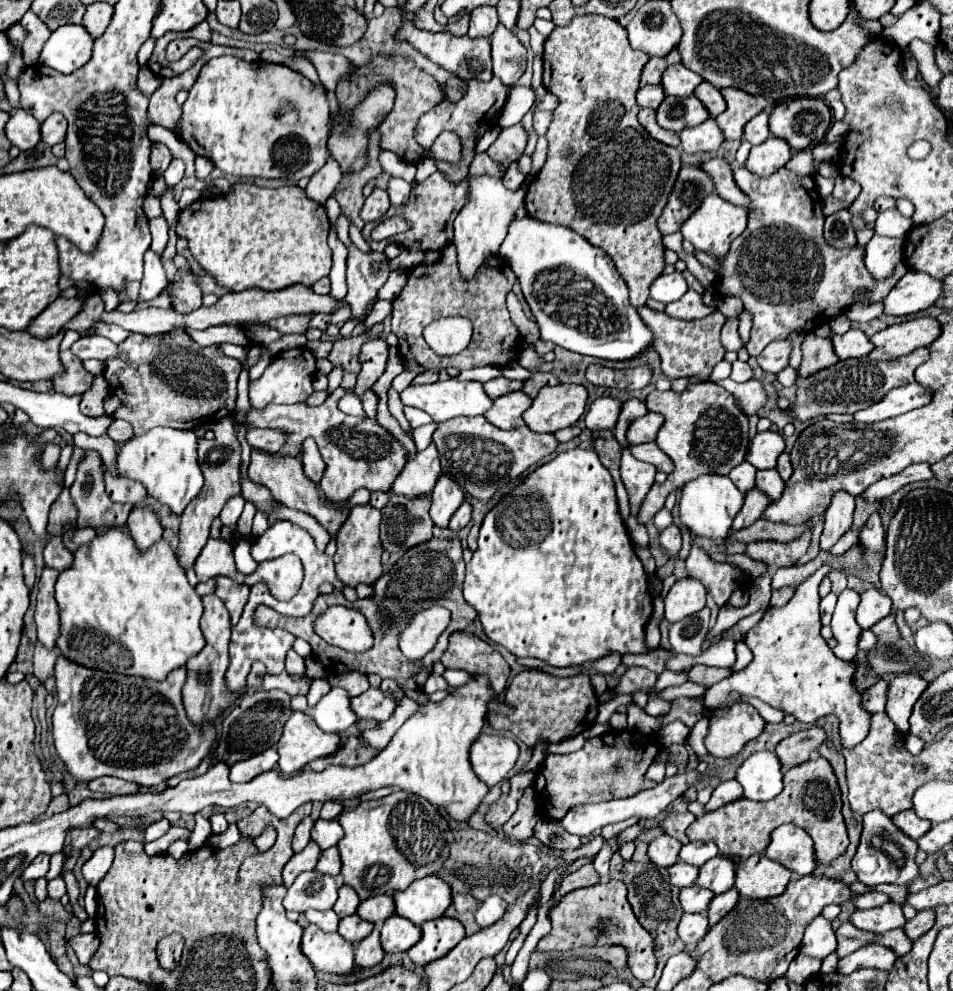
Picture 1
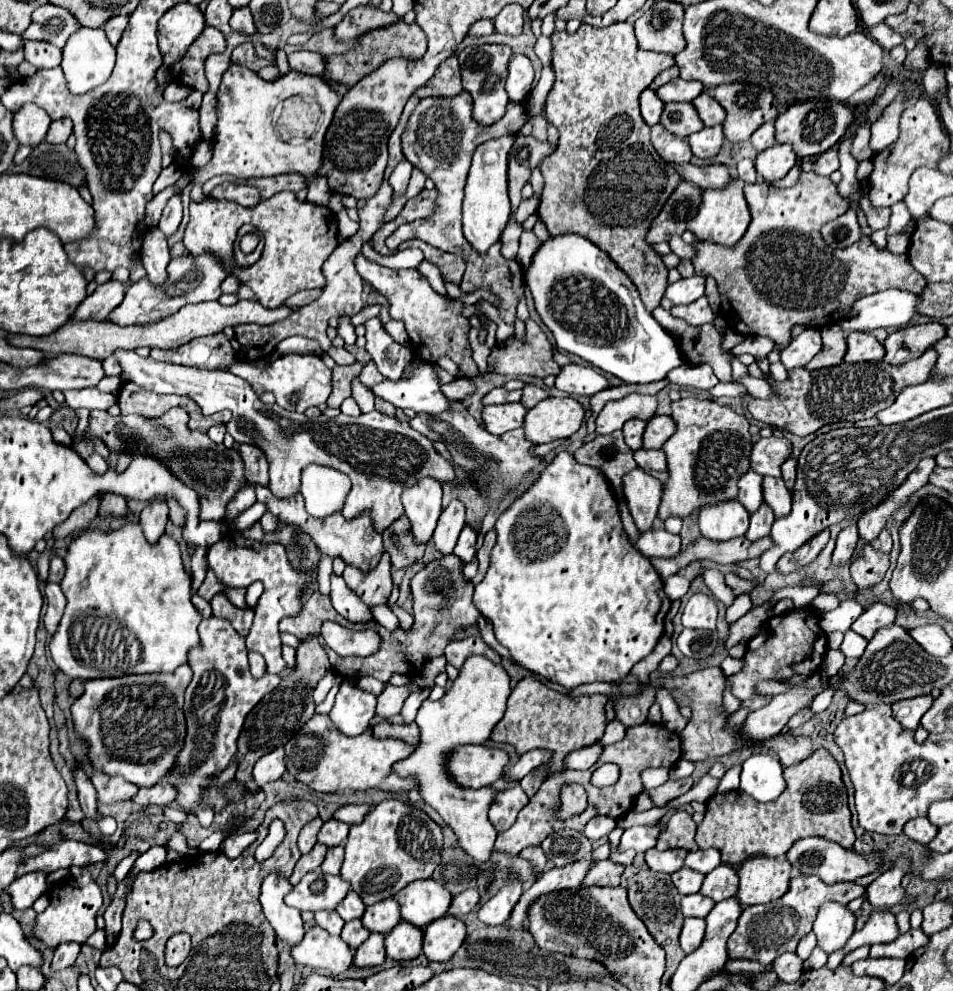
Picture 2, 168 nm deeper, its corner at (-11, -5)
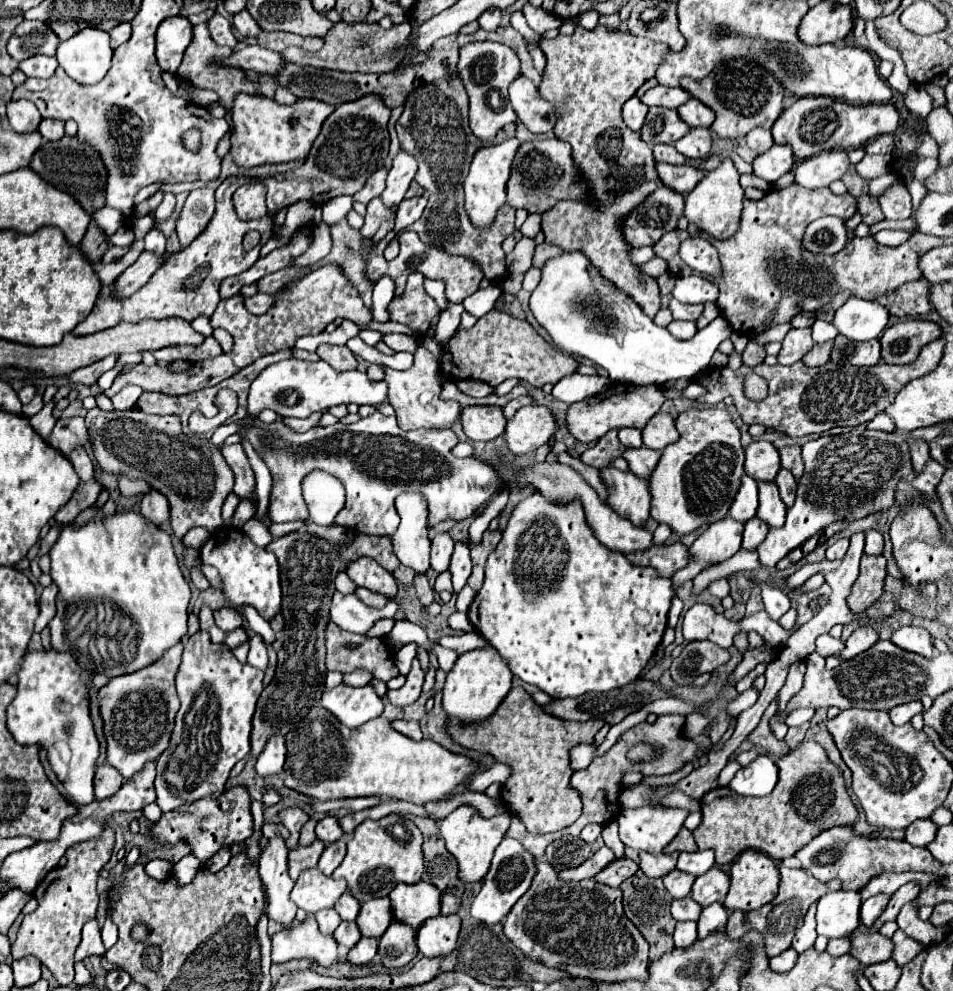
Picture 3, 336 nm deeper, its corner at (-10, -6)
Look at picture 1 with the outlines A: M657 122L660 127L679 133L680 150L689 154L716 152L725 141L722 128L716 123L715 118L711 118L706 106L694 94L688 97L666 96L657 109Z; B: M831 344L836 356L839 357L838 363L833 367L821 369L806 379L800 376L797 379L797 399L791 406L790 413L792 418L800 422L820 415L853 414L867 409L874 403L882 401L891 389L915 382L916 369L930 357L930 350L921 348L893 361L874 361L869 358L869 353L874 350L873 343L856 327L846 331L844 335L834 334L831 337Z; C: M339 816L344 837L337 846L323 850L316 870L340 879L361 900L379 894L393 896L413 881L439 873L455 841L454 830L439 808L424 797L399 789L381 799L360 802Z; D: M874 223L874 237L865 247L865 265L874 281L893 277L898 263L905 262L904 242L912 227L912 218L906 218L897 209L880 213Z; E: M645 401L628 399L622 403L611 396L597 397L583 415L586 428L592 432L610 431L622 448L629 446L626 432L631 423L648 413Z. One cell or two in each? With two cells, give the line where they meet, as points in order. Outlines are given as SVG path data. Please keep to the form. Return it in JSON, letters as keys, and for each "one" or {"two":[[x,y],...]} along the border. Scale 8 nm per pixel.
{"A":{"two":[[710,118],[693,126],[686,126],[679,133]]},"B":{"two":[[868,356],[853,357],[839,360]]},"C":{"two":[[337,845],[341,860],[340,878]]},"D":{"two":[[875,234],[890,237],[904,239]]},"E":{"two":[[623,403],[618,417],[613,431]]}}

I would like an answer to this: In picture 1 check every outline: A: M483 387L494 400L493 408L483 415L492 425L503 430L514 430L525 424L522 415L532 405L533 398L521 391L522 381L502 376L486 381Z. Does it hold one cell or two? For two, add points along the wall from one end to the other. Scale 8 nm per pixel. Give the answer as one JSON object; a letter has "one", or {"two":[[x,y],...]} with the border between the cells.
{"A":{"two":[[520,391],[510,391],[493,399]]}}

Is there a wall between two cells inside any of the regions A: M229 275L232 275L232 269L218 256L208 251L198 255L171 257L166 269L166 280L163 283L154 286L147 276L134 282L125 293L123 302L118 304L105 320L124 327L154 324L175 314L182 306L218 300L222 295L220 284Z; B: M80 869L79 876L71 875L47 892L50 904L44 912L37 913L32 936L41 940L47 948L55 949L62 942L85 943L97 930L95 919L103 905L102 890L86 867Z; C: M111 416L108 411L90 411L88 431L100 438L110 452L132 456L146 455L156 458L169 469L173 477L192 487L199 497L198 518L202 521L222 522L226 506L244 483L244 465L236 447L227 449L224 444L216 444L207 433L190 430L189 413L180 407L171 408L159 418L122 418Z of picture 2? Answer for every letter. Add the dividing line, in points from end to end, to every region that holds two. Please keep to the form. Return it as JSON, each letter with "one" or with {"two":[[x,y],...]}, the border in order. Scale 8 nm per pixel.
{"A":"one","B":"one","C":"one"}

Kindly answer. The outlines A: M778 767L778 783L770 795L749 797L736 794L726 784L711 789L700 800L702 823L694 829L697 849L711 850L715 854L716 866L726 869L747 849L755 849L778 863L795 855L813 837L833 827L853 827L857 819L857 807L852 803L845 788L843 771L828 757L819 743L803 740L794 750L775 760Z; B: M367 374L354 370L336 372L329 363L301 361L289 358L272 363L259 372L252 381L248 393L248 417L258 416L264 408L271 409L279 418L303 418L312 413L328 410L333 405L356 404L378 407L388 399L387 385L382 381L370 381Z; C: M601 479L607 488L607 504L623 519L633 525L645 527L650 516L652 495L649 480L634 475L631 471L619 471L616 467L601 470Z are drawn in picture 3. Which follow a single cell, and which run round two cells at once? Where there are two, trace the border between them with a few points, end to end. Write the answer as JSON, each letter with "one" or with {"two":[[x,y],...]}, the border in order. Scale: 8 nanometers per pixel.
{"A":"one","B":"one","C":"one"}

